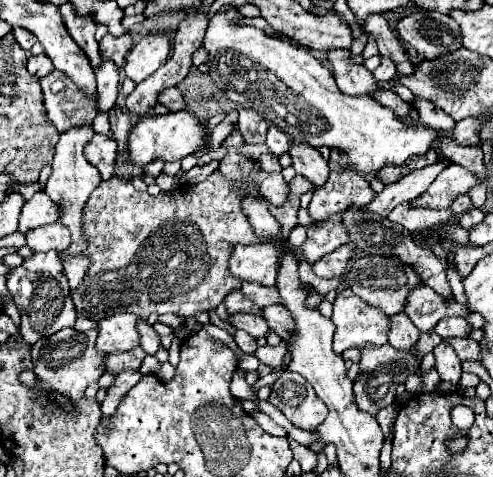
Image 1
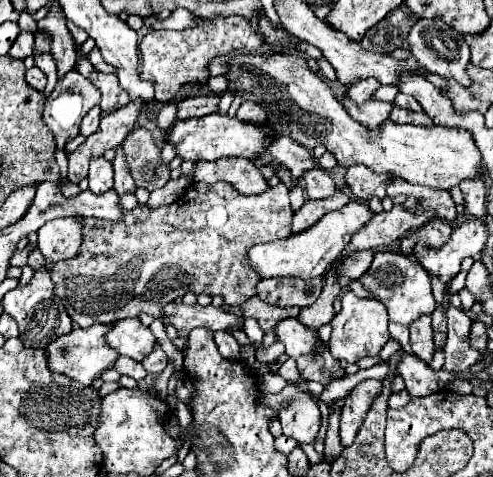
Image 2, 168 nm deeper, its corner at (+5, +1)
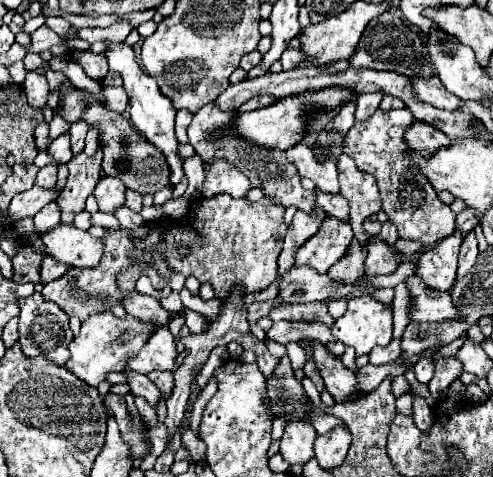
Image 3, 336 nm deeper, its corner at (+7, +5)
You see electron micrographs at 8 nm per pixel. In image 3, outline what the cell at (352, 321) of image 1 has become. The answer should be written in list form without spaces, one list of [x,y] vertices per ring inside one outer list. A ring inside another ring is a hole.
[[[370,295],[348,299],[346,313],[330,327],[334,339],[354,347],[356,355],[368,355],[376,345],[388,345],[392,339],[392,307]]]

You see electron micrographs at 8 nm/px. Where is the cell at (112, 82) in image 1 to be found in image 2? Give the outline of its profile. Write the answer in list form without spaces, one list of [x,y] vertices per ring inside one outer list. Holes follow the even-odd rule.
[[[94,107],[94,109],[82,119],[80,135],[84,135],[84,137],[92,135],[92,133],[98,129],[98,123],[100,123],[100,107]]]

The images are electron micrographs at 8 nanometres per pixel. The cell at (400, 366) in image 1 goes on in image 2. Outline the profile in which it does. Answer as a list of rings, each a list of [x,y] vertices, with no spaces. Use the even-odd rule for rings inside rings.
[[[374,379],[362,381],[344,399],[344,409],[342,409],[342,417],[340,417],[340,443],[342,443],[342,447],[352,445],[362,421],[368,415],[370,403],[376,399],[380,389],[382,389],[380,381],[374,381]]]

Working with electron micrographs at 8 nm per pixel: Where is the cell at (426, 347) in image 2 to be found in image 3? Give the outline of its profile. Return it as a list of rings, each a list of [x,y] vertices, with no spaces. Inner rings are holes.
[[[420,357],[420,361],[414,365],[414,371],[416,371],[416,379],[420,383],[428,383],[432,379],[432,373],[434,373],[434,359]]]

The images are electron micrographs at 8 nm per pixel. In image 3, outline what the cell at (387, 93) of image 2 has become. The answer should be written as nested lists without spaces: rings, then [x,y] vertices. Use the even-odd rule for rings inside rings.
[[[364,93],[358,97],[358,105],[356,105],[356,119],[368,119],[380,105],[382,101],[382,93]]]

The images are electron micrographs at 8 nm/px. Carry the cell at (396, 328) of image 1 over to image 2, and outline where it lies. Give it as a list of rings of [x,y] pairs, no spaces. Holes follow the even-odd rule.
[[[404,353],[404,357],[402,357],[402,361],[398,365],[398,373],[402,375],[402,379],[406,383],[406,391],[412,399],[438,393],[444,389],[446,381],[452,379],[452,375],[448,371],[444,371],[444,369],[434,371],[432,367],[422,363],[422,359],[418,359],[416,355],[408,355],[408,353]]]

